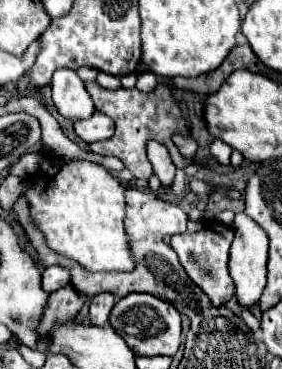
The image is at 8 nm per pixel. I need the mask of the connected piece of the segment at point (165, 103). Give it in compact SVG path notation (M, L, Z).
M88 83L88 93L94 101L94 107L96 111L108 115L114 123L116 123L116 133L110 141L104 141L104 143L92 143L90 145L90 151L94 153L100 153L100 155L114 155L118 159L122 159L126 163L126 169L134 171L134 177L136 179L142 179L142 181L148 181L150 175L152 175L152 165L150 161L140 161L140 159L148 159L146 157L146 143L150 139L156 139L160 143L164 143L168 149L170 149L170 155L172 155L172 161L178 169L184 169L186 165L196 164L197 160L187 159L180 155L176 145L172 143L172 135L174 133L182 133L182 135L188 135L188 129L184 125L184 119L182 119L182 113L172 97L172 91L168 85L158 85L154 91L150 93L142 93L138 89L102 89L98 87L96 83Z

